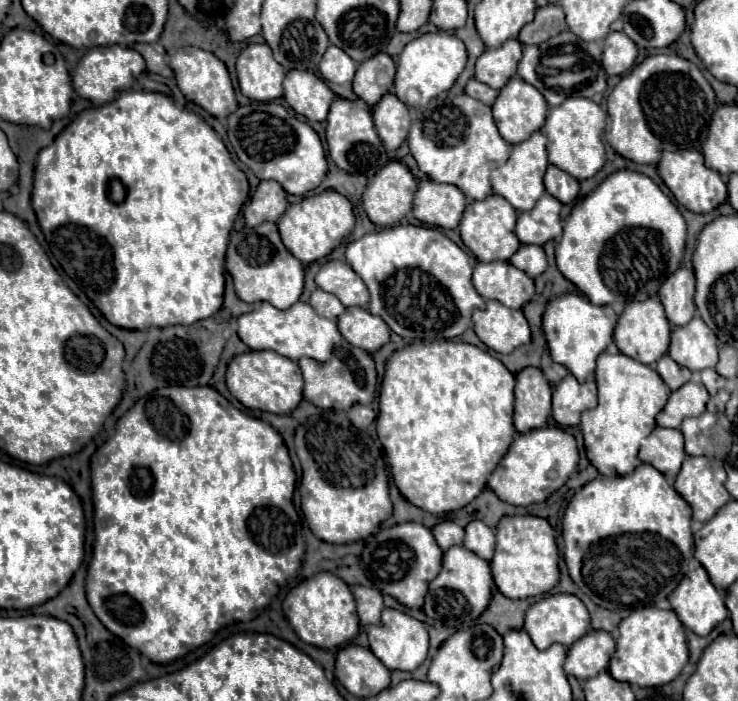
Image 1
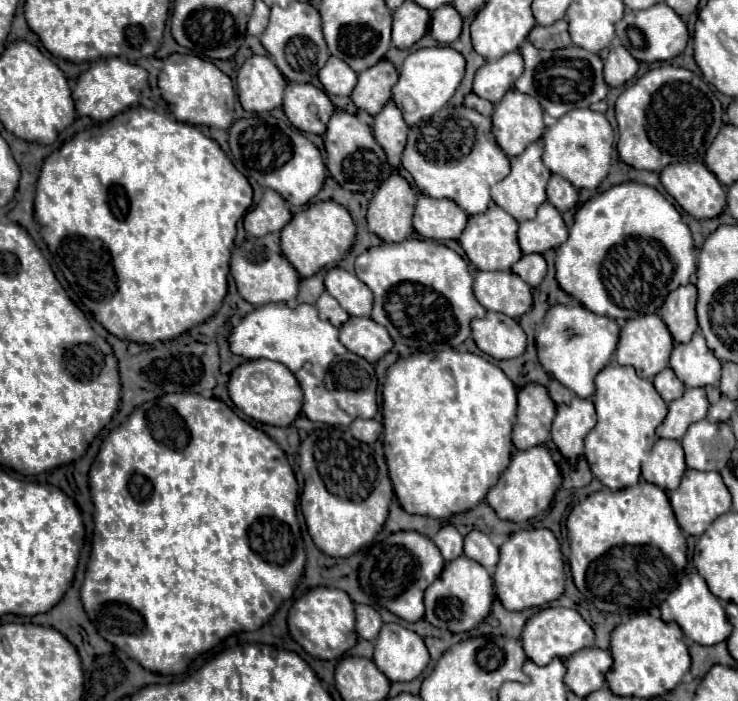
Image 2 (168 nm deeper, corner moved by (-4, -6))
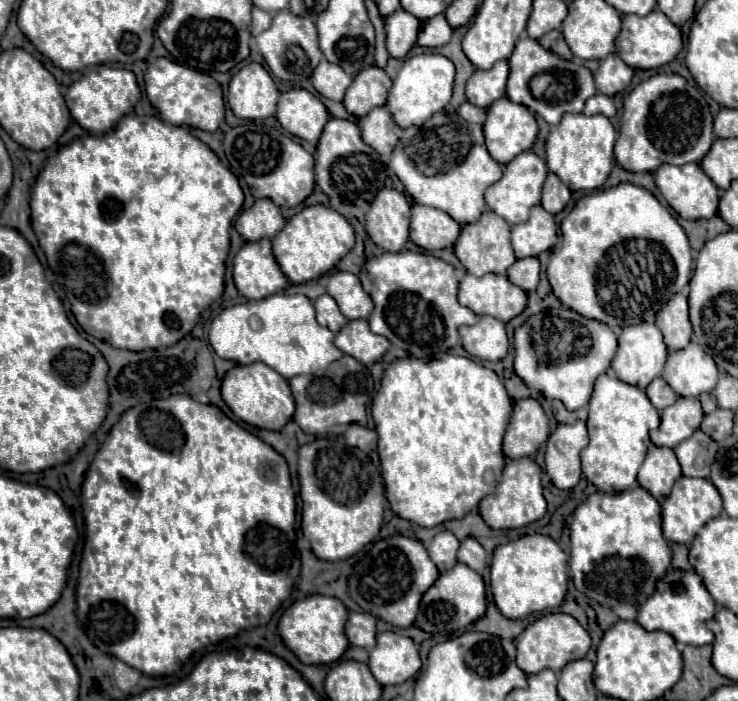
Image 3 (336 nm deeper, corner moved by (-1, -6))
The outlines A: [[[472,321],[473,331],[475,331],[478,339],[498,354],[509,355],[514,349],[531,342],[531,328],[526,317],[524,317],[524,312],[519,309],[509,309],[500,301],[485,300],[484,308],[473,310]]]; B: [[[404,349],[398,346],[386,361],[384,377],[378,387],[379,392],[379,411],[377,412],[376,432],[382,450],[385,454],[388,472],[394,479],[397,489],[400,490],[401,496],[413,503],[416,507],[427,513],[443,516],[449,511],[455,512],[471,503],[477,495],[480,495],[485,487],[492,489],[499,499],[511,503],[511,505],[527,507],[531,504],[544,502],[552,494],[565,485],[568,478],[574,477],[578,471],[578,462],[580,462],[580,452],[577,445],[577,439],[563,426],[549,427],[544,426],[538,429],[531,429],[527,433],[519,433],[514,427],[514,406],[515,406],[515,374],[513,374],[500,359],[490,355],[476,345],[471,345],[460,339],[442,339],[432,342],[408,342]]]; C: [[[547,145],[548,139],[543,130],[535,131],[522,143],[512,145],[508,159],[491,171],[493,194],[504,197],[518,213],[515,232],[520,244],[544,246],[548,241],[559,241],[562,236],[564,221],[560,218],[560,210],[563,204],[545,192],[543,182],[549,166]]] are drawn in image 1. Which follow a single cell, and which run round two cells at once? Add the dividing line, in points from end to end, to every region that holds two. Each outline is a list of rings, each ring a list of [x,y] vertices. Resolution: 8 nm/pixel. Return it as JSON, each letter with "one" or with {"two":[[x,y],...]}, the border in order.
{"A":"one","B":{"two":[[517,432],[487,478],[487,486]]},"C":{"two":[[544,191],[531,208],[518,213]]}}

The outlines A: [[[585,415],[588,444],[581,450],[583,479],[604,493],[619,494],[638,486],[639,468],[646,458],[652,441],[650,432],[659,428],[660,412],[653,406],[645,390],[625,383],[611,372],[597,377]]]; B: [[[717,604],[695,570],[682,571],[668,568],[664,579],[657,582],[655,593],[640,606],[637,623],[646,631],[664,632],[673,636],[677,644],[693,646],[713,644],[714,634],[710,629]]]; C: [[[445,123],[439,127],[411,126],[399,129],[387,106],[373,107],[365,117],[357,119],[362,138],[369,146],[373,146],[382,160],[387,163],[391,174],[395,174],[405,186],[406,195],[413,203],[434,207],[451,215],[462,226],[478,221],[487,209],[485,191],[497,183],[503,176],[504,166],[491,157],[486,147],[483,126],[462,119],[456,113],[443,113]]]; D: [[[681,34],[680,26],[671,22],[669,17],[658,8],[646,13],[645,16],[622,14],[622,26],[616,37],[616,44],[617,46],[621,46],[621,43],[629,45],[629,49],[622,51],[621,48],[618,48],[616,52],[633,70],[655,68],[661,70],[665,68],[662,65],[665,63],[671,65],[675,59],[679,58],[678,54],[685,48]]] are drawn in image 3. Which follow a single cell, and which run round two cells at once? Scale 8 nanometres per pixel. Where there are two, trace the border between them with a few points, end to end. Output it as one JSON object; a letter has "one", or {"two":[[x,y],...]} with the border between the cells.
{"A":"one","B":"one","C":{"two":[[399,129],[399,141],[392,150],[387,163]]},"D":"one"}

